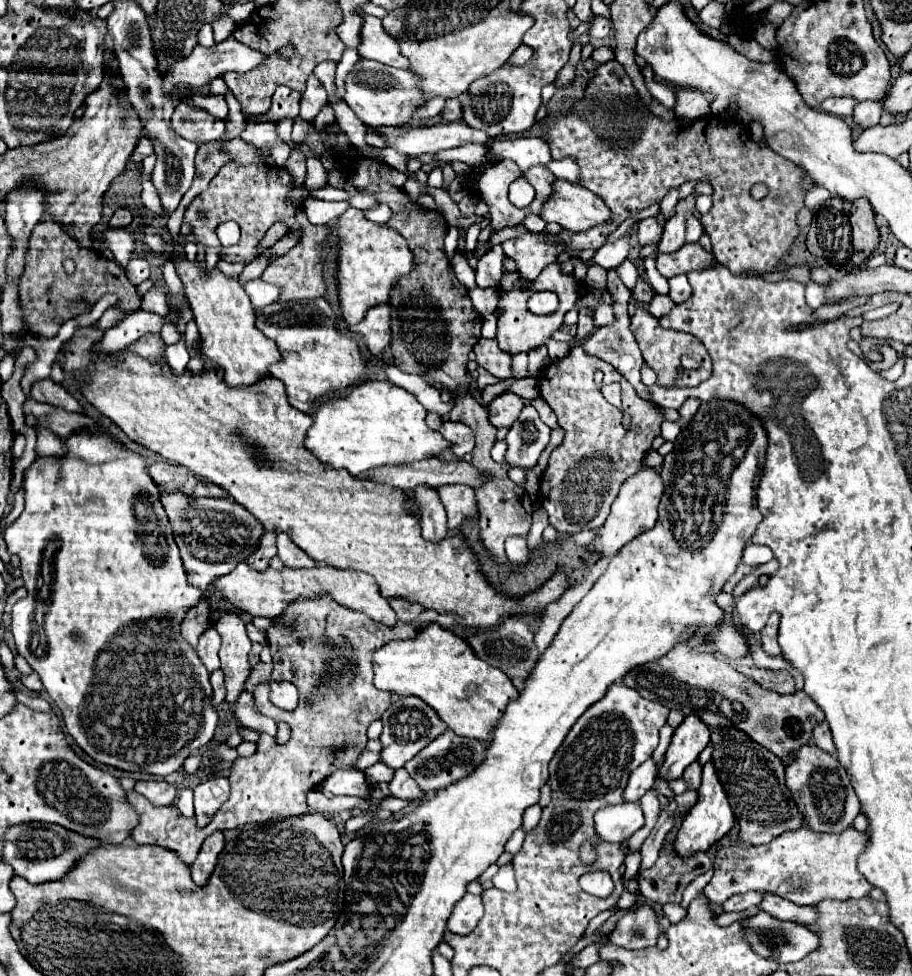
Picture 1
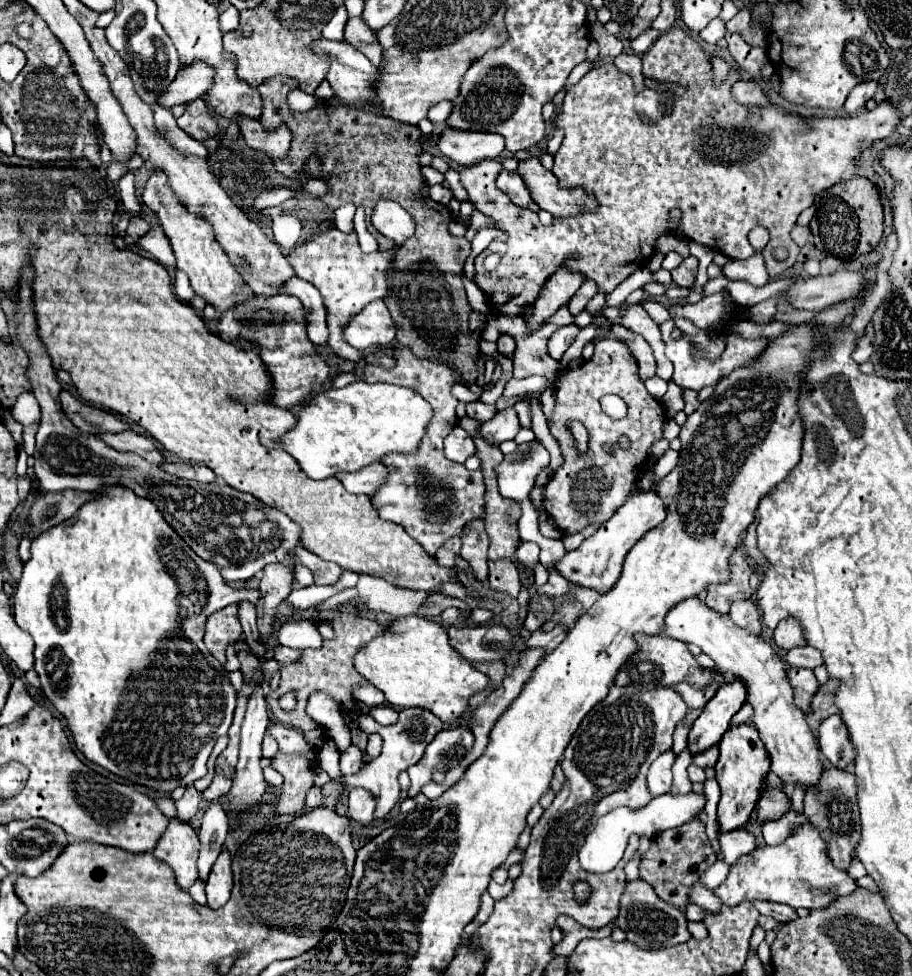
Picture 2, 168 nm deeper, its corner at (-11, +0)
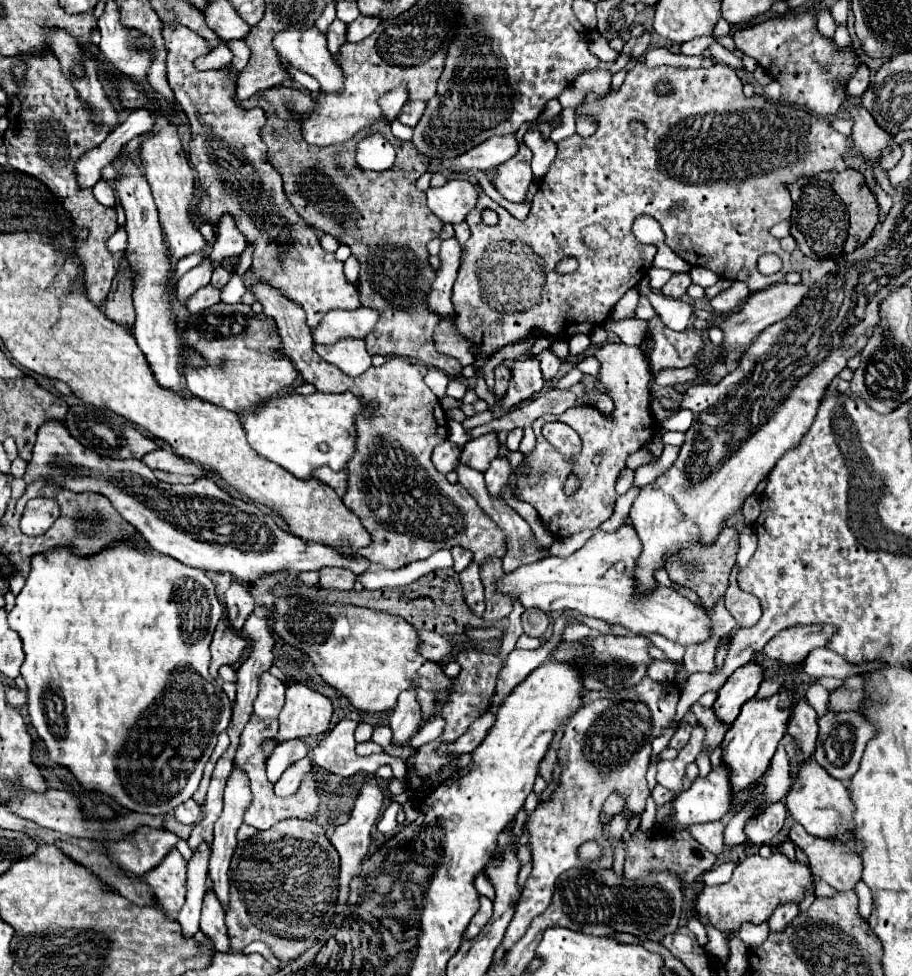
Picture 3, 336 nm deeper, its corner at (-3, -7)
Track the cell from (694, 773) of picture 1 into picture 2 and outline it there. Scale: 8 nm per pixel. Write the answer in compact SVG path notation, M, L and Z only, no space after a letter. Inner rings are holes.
M711 746L707 752L701 752L699 756L695 756L693 764L697 764L699 768L709 768L717 762L717 756L719 756L719 746Z

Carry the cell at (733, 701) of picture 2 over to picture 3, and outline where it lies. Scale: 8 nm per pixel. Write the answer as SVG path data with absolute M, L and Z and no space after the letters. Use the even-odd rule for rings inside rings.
M747 663L739 667L719 689L719 697L713 705L717 717L725 723L733 723L741 711L741 705L755 697L763 679L765 675L759 663Z

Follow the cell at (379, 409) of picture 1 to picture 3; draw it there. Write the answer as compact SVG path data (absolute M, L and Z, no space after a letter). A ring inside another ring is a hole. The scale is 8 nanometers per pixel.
M313 393L313 395L281 395L271 397L263 407L253 411L241 413L241 423L247 433L249 445L265 459L275 461L283 469L287 469L297 479L311 479L311 471L323 465L329 465L333 471L345 469L349 457L355 453L355 413L359 413L361 401L353 393L343 395L327 395L327 393Z

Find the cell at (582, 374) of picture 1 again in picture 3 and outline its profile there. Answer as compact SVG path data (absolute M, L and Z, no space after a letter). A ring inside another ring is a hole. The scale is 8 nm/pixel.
M605 343L597 349L595 357L601 361L599 381L609 389L609 395L615 403L613 415L603 415L599 409L573 407L561 415L543 415L533 423L533 431L537 437L537 445L531 453L525 453L521 465L527 467L527 477L517 477L517 497L535 507L539 519L547 525L547 529L563 539L571 537L581 529L599 529L603 521L607 521L615 507L615 481L619 473L625 469L625 461L631 453L639 451L655 433L655 419L649 411L649 393L647 385L651 381L651 369L643 351L639 347L629 347L623 343ZM547 421L561 421L577 431L581 437L581 453L575 459L565 459L543 435L541 427ZM601 455L601 463L593 465L593 457ZM575 473L581 479L581 489L575 495L565 495L563 483L567 475Z

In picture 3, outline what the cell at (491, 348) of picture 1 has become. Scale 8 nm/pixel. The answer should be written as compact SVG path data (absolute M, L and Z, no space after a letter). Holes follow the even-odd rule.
M445 317L439 327L435 327L435 333L433 333L433 341L437 345L437 349L443 353L443 355L449 355L449 357L455 357L461 365L471 365L473 363L473 345L465 339L461 339L457 333L455 333L455 327L453 327L453 317Z

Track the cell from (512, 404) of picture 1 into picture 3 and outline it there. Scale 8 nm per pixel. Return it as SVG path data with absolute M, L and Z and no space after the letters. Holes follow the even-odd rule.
M487 433L479 439L471 439L461 453L461 463L477 471L487 471L489 463L497 457L499 439L495 433Z

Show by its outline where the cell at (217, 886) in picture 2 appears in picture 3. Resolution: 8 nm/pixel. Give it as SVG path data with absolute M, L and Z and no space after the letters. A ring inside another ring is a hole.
M207 891L203 899L203 911L201 911L201 931L207 939L213 941L213 949L219 953L231 951L227 925L225 925L225 911L215 895L215 891Z

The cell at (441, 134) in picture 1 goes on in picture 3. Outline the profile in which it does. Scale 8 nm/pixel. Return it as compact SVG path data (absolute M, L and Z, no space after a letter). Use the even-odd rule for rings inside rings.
M515 135L507 137L491 137L485 143L473 147L471 151L463 153L461 157L453 159L453 165L457 167L475 167L481 171L489 171L491 167L497 167L511 159L519 151L519 143Z

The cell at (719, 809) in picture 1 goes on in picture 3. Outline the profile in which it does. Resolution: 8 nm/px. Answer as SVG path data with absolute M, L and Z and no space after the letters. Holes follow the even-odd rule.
M781 689L769 699L749 699L743 707L739 717L735 719L733 727L725 733L723 739L723 761L731 769L731 783L735 791L743 791L751 783L759 781L787 731L789 715L791 715L791 703L793 703L793 691Z

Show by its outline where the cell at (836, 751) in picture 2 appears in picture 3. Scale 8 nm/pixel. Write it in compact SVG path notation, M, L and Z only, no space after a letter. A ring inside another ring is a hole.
M827 709L827 713L819 719L819 737L813 757L829 775L833 775L839 781L845 781L857 773L859 761L865 751L865 743L869 743L873 737L875 737L875 725L871 725L871 721L865 719L861 711L841 713Z

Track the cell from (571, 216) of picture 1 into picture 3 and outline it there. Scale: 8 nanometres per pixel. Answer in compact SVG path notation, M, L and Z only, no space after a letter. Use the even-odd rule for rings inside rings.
M523 139L519 141L521 149L515 157L511 157L509 161L505 161L503 165L495 167L497 175L491 179L493 187L509 201L523 201L527 197L527 189L533 181L533 173L531 173L531 149L523 143Z

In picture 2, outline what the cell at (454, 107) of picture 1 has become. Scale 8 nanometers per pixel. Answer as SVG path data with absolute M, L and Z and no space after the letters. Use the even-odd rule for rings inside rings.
M439 102L439 104L435 104L433 108L431 108L431 112L429 112L429 120L433 122L433 124L445 124L445 120L447 120L447 116L451 114L451 102Z

